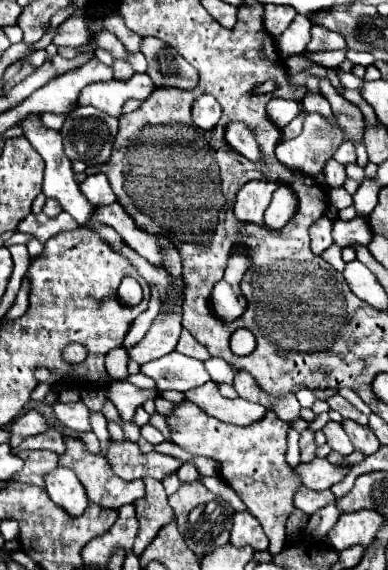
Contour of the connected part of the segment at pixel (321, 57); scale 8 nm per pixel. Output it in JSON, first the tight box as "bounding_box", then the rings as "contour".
{"bounding_box":[304,48,347,68],"contour":[[[347,48],[335,51],[322,52],[304,52],[306,58],[310,58],[314,64],[318,66],[326,66],[326,68],[338,68],[340,64],[346,59]]]}

